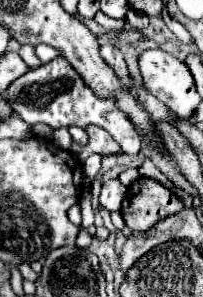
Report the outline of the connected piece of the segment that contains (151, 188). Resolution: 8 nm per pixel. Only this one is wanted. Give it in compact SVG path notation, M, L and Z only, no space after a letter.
M140 179L128 187L122 201L122 217L132 231L146 231L170 213L184 209L184 203L168 187L154 179Z

